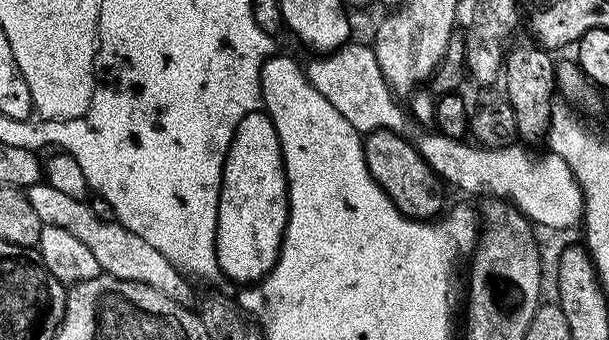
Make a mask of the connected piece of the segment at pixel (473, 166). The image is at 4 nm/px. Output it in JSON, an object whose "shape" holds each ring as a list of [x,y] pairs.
{"shape":[[[435,131],[421,133],[424,134],[414,141],[416,150],[440,176],[445,186],[452,188],[453,185],[464,193],[484,193],[483,195],[510,199],[537,226],[572,229],[581,224],[584,215],[583,191],[566,160],[558,155],[548,151],[544,153],[545,157],[531,157],[524,150],[527,148],[520,143],[503,145],[501,149],[485,149],[464,139],[450,139]]]}

